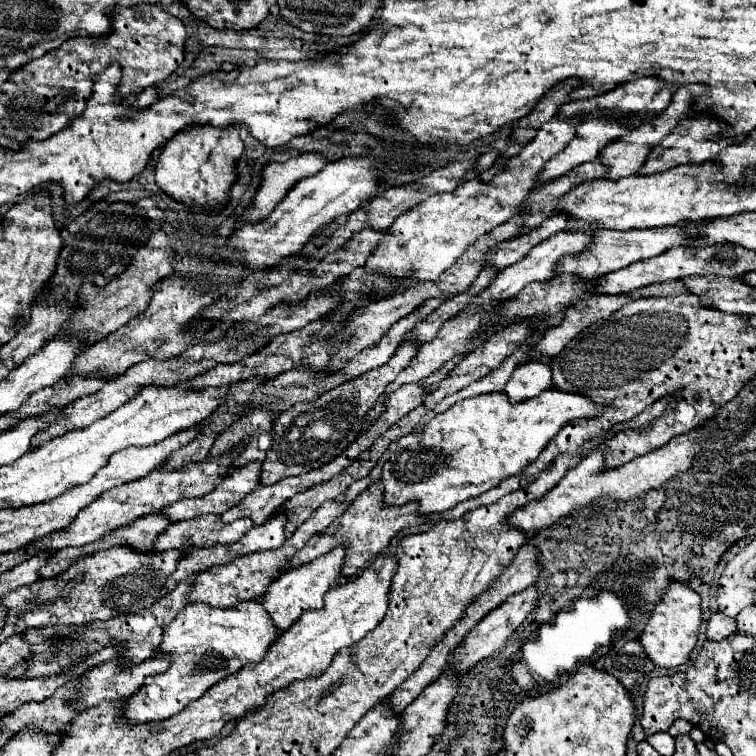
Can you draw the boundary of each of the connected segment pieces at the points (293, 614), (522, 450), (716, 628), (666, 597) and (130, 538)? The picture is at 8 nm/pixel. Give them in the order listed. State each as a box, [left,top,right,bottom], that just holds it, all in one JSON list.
[[262,546,344,630],[380,390,600,516],[706,612,736,640],[640,582,702,668],[102,514,172,552]]

